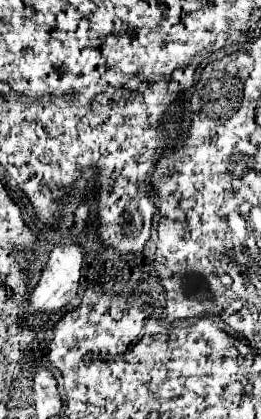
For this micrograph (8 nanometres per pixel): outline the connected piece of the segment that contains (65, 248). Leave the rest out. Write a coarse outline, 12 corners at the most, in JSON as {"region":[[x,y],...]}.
{"region":[[55,244],[27,314],[59,312],[77,296],[83,248]]}

